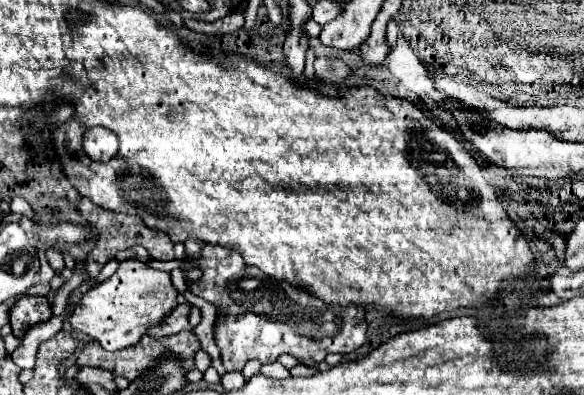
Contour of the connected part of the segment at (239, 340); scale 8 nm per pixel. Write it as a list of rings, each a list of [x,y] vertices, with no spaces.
[[[204,245],[200,259],[182,263],[182,271],[188,267],[198,267],[202,271],[202,277],[190,283],[188,291],[224,309],[226,317],[216,323],[216,345],[222,353],[226,371],[242,371],[252,359],[274,363],[282,353],[324,361],[328,353],[352,353],[366,341],[362,309],[356,305],[326,305],[308,291],[288,285],[288,281],[276,281],[260,269],[248,267],[236,251]]]

